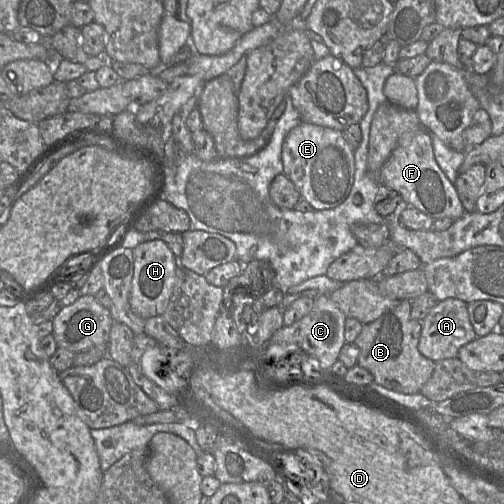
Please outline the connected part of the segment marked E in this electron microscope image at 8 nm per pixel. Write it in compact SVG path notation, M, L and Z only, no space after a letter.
M302 121L286 136L281 159L283 173L315 210L335 208L349 196L355 175L355 157L354 149L341 131Z

